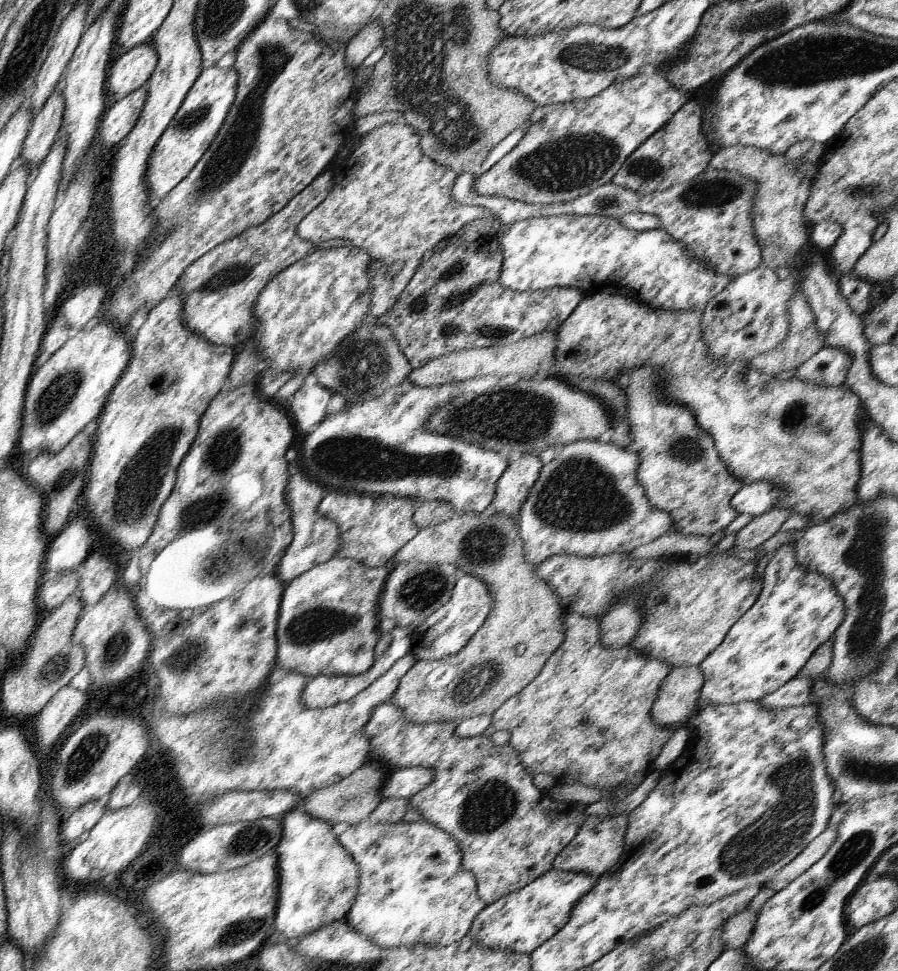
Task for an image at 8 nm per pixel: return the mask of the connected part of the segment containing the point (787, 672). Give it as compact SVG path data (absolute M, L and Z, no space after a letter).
M795 537L772 552L763 571L761 592L755 604L729 628L719 646L710 652L699 664L703 674L703 686L699 691L702 704L725 705L737 702L756 702L777 690L801 670L809 656L829 639L839 628L845 616L844 602L840 590L817 570L801 570L795 562Z

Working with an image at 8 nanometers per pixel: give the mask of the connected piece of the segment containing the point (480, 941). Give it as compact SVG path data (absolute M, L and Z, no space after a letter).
M551 869L519 890L489 902L489 906L483 906L473 918L468 933L473 942L485 950L508 950L529 955L537 946L541 946L541 942L549 940L557 930L561 930L561 926L565 926L577 898L581 898L581 894L584 895L595 880L597 877L592 874Z

